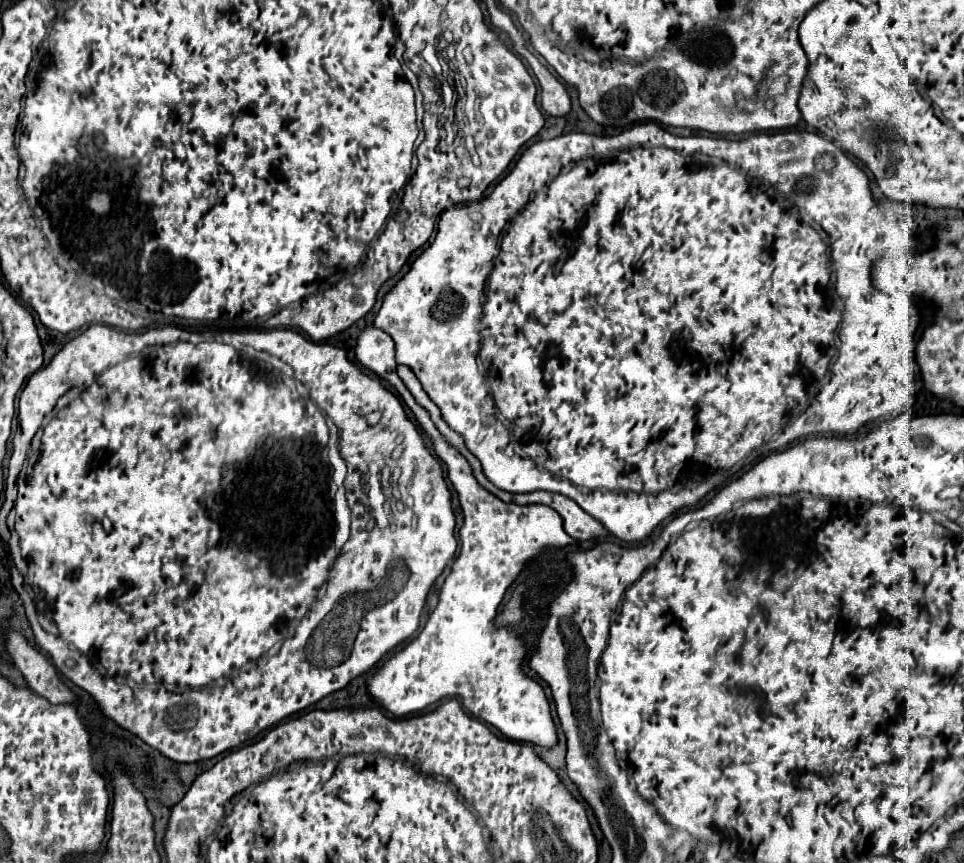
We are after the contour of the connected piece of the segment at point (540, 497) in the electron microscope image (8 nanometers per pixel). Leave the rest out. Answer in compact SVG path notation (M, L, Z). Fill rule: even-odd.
M529 492L529 494L525 494L525 504L545 504L545 506L553 508L555 512L559 512L559 516L563 518L565 532L575 540L591 540L601 534L607 534L607 530L599 522L595 522L573 500L569 500L561 494Z

